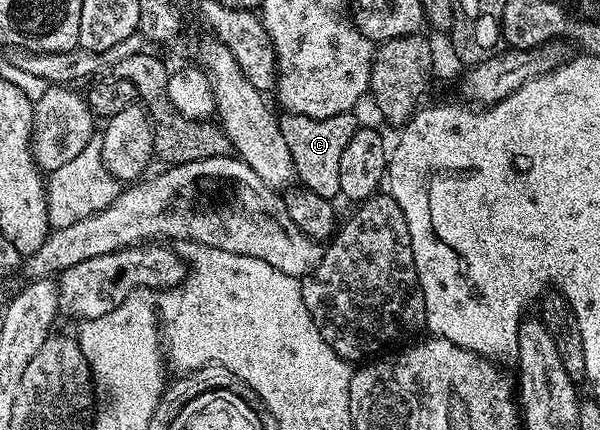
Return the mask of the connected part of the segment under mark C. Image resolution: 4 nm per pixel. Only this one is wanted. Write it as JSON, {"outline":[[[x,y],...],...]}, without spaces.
{"outline":[[[284,113],[279,116],[278,125],[282,129],[284,144],[290,148],[292,170],[297,180],[301,179],[307,190],[318,193],[318,197],[335,200],[340,195],[338,181],[338,161],[350,137],[354,137],[358,126],[355,114],[335,115],[325,119],[311,119],[305,115]]]}

